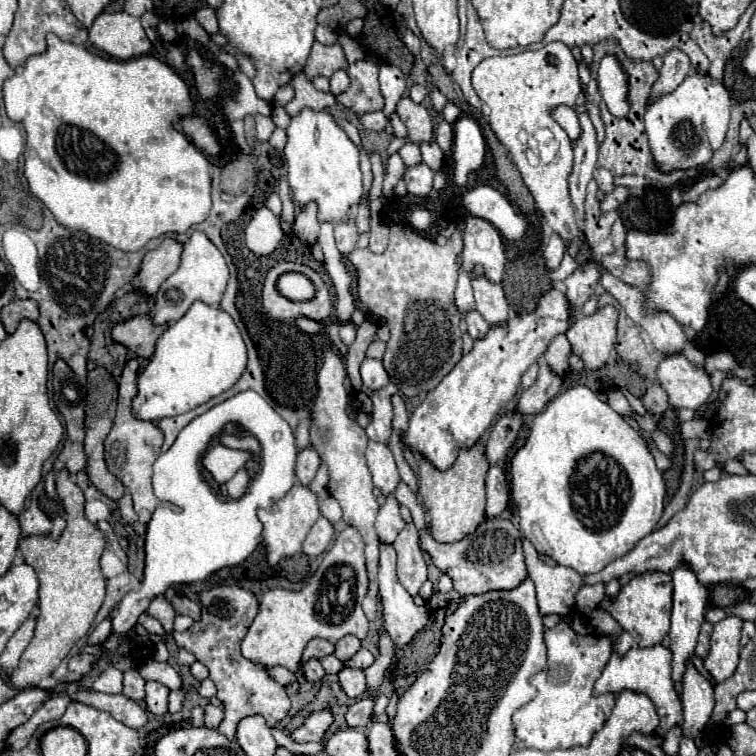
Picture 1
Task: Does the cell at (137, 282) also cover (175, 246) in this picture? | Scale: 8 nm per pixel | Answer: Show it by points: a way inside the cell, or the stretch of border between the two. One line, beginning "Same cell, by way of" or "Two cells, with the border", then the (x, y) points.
Same cell, by way of (157, 266)

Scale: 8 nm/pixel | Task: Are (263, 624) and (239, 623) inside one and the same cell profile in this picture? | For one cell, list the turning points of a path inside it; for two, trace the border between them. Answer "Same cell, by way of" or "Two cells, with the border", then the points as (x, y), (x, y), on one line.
Two cells, with the border (258, 597), (259, 613), (253, 620), (245, 639), (242, 641), (241, 652), (245, 658), (257, 664), (262, 664), (268, 669)

